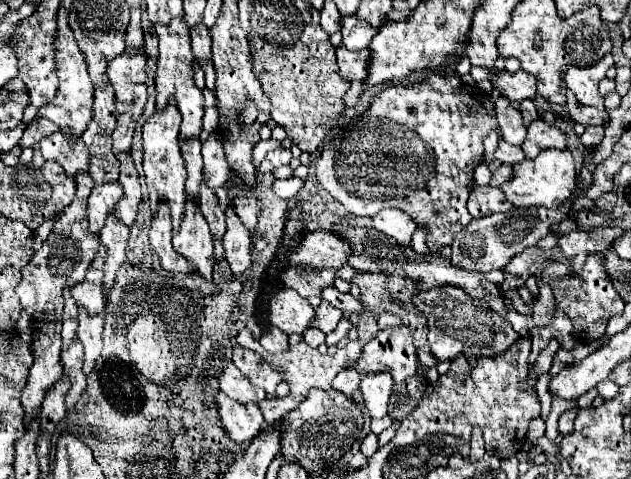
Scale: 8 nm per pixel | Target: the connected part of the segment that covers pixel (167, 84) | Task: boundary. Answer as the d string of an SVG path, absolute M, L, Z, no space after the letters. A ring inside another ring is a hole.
M175 17L167 25L157 25L155 31L159 37L159 61L157 61L157 75L155 75L157 109L161 111L167 105L167 99L173 97L177 101L177 107L183 117L179 135L181 137L199 135L201 119L203 119L203 95L193 79L195 59L193 59L193 51L191 51L191 43L189 43L189 25L183 17Z

